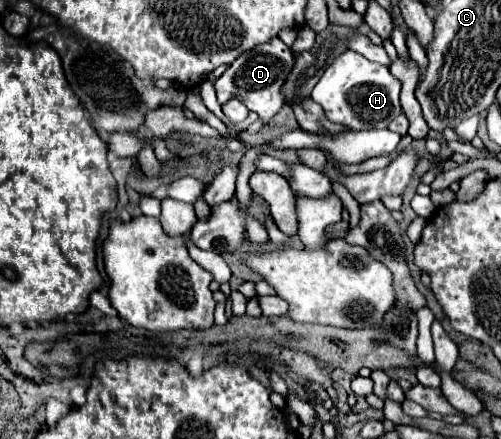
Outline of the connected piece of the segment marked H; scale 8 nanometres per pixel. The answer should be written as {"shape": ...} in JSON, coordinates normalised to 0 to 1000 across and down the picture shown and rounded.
{"shape":[[[691,114],[647,159],[639,187],[623,205],[623,228],[639,232],[659,278],[683,282],[699,296],[739,296],[774,292],[778,273],[802,260],[794,214],[798,187],[778,169],[770,150],[739,141],[707,114]]]}

